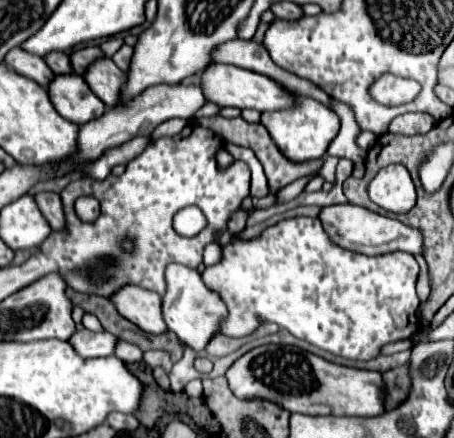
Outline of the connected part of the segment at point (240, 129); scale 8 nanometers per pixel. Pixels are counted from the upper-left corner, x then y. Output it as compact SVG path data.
M210 116L210 118L200 118L198 120L200 126L206 126L210 128L214 134L226 138L226 142L230 144L238 144L238 146L248 146L254 150L254 154L258 156L258 160L262 162L264 166L264 172L266 172L266 178L270 182L270 190L272 194L276 194L280 188L284 188L286 184L290 184L292 180L298 180L302 176L314 176L320 172L322 164L324 164L324 158L316 158L316 160L306 160L306 162L292 162L288 160L280 150L278 146L274 144L274 140L270 138L268 130L262 126L262 124L250 124L246 122L244 118L222 118L222 116Z

